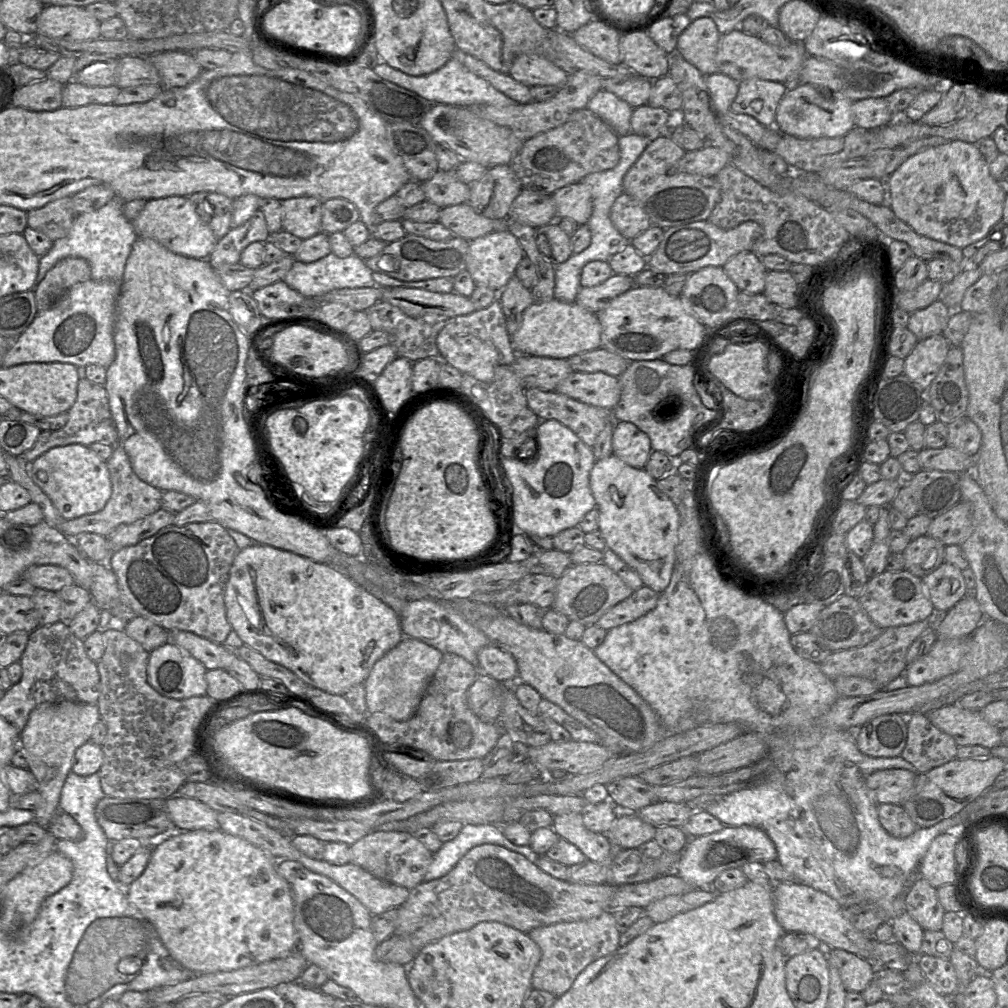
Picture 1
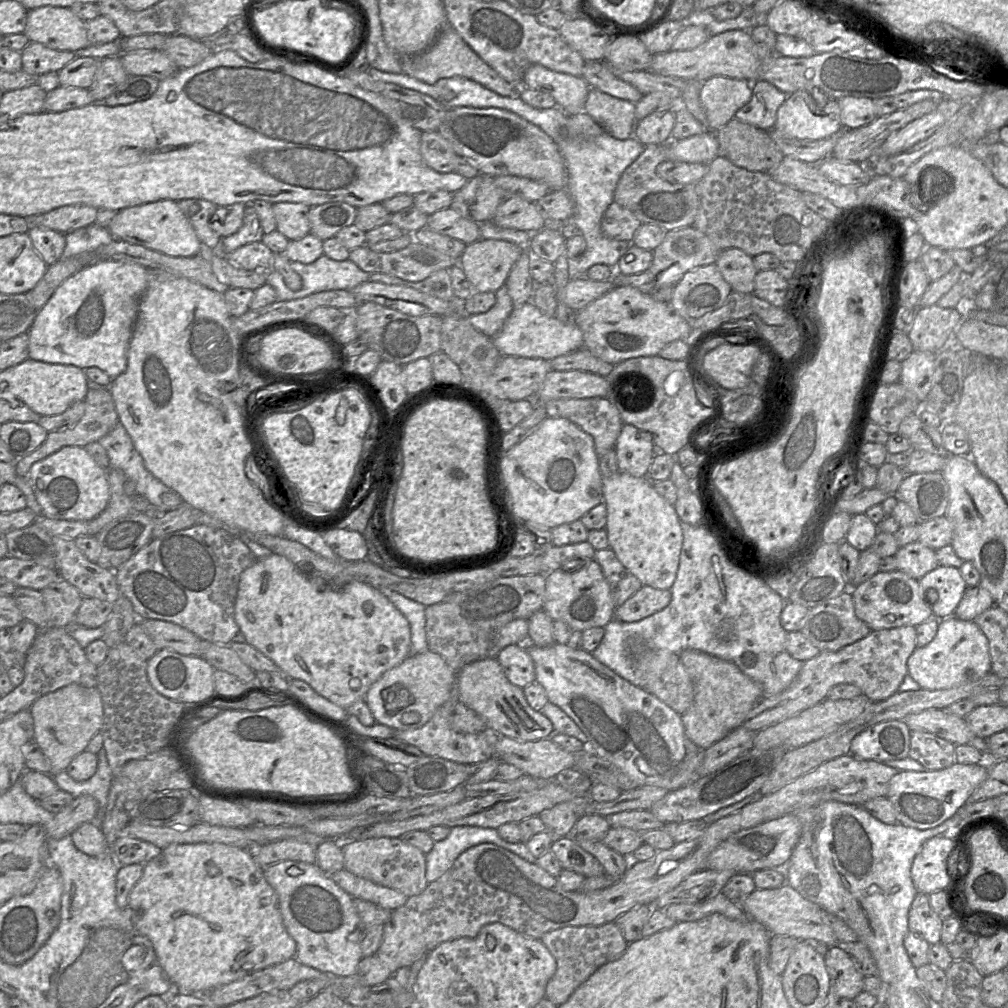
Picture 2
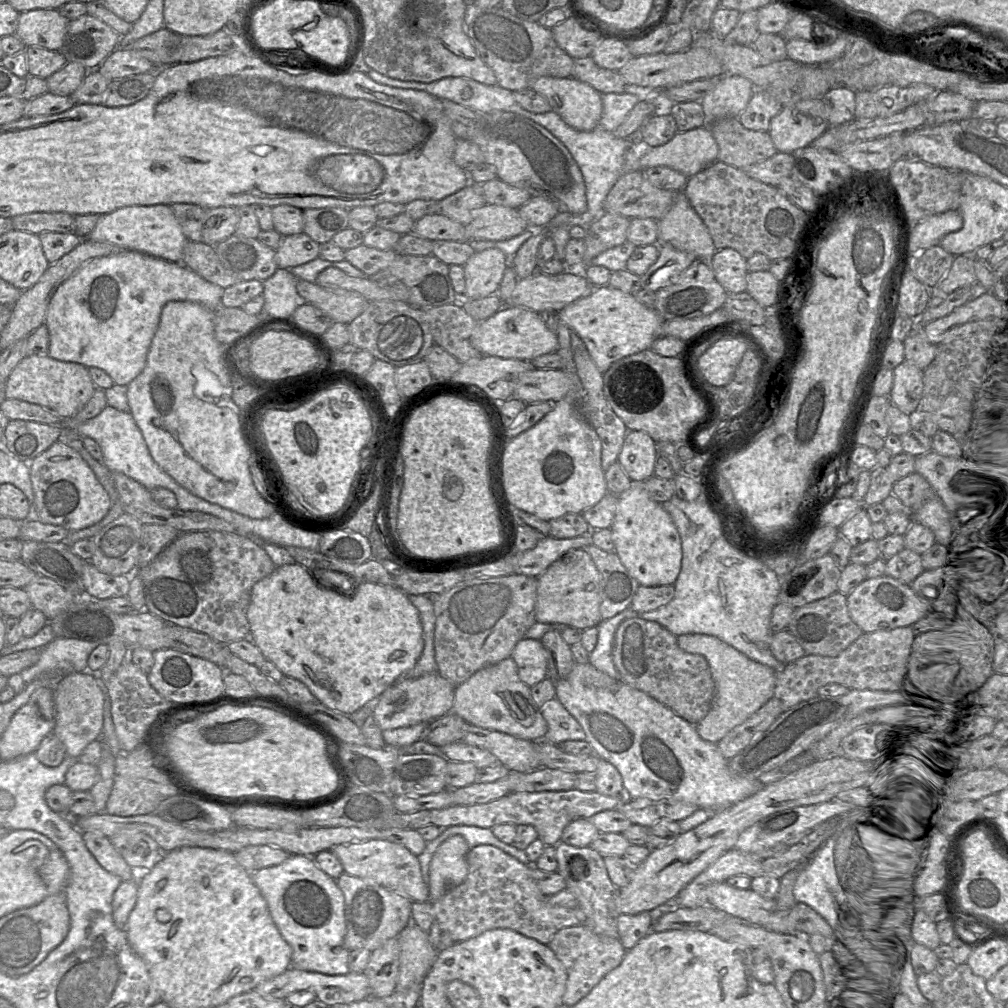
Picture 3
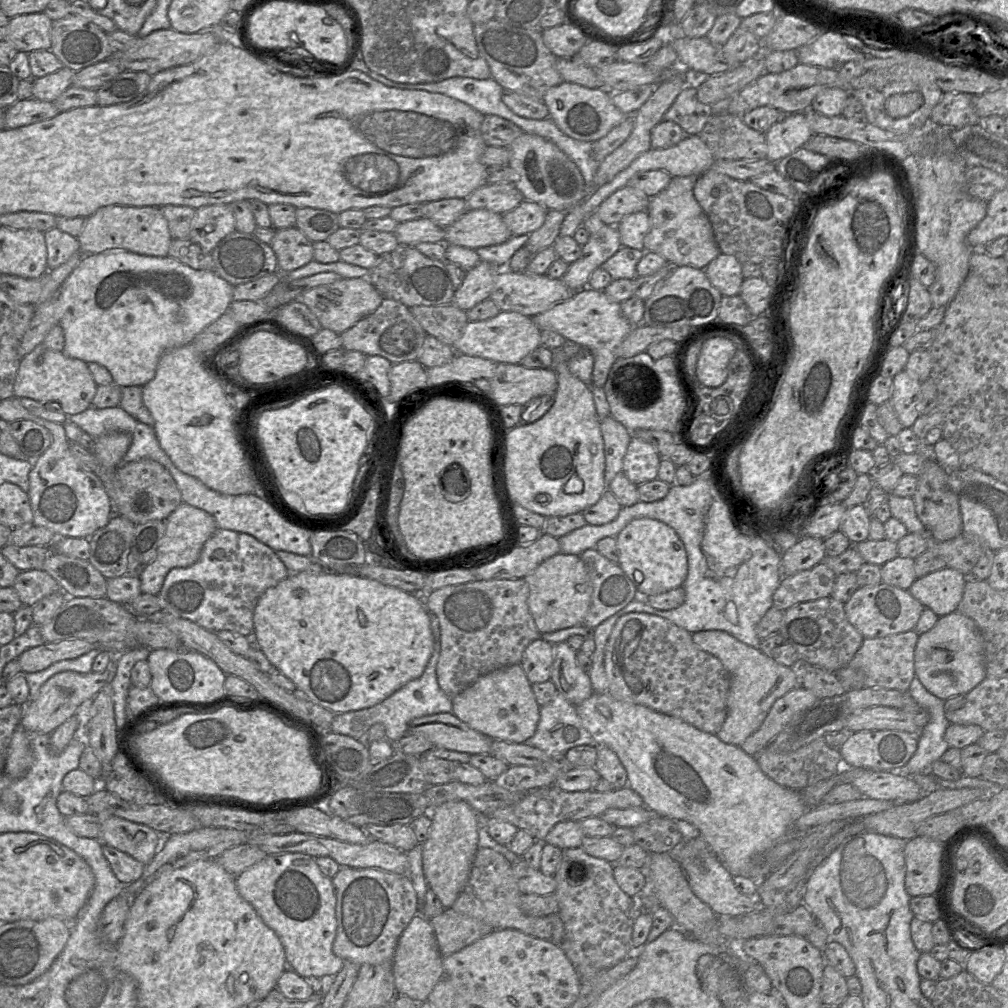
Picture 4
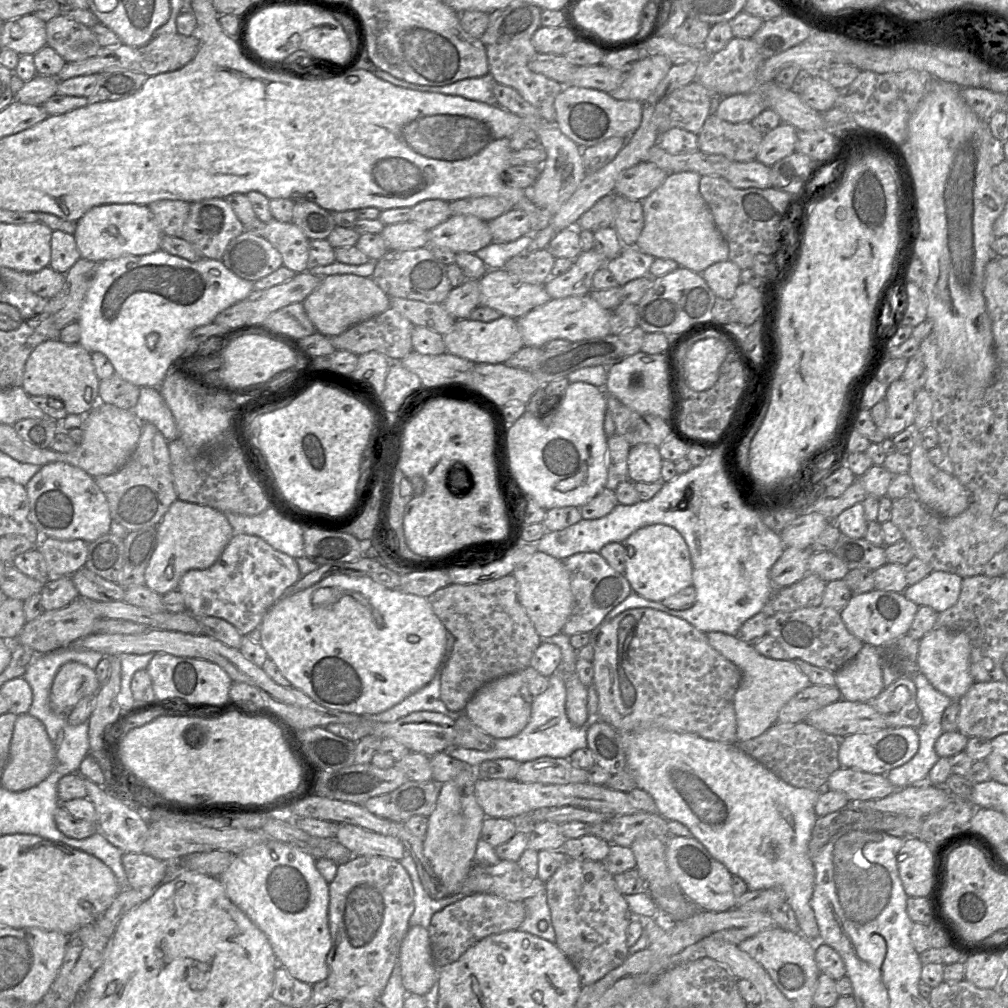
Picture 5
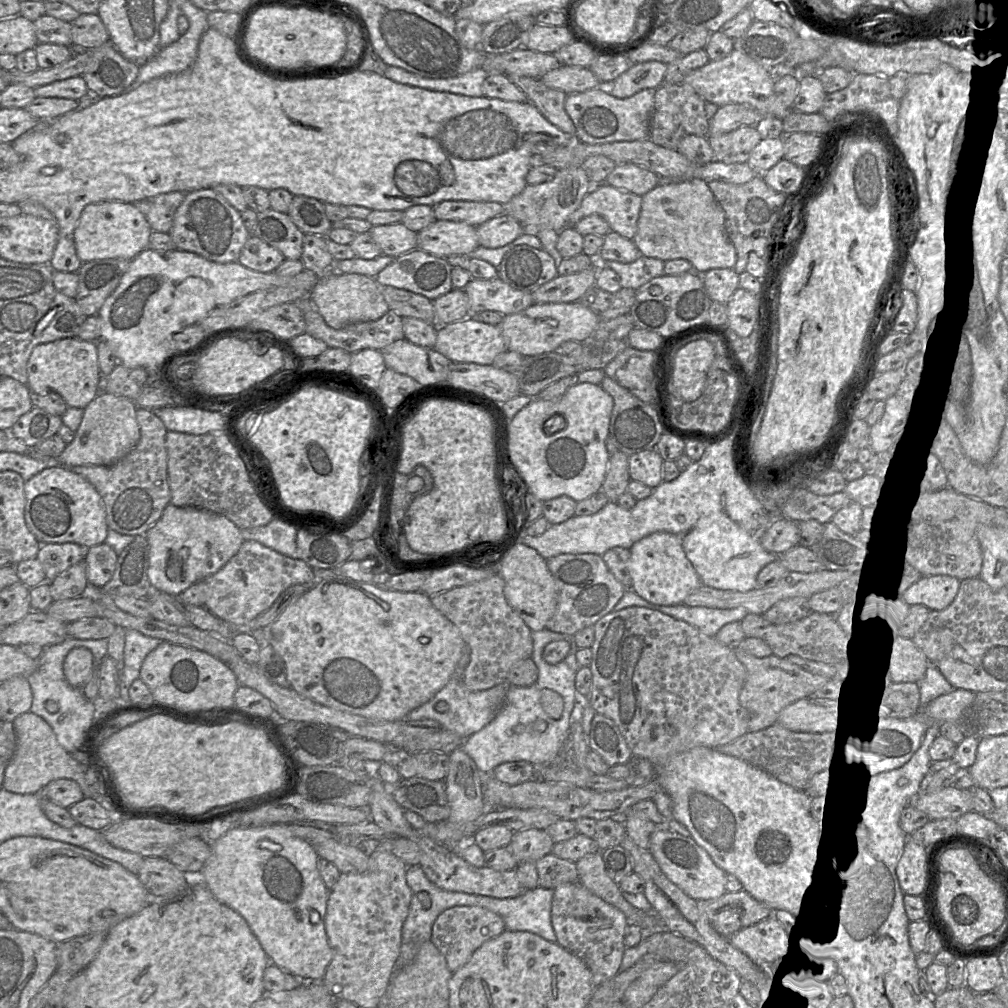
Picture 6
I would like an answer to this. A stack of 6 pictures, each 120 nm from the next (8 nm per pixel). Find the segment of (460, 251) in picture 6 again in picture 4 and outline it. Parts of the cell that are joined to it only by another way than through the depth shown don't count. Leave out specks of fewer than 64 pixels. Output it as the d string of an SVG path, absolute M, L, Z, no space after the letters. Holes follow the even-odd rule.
M475 209L467 210L445 228L444 243L477 249L502 244L511 237L503 215L486 209Z

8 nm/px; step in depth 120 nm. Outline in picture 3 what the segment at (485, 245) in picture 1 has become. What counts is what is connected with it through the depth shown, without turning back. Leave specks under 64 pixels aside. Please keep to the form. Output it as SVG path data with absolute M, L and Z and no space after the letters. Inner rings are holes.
M499 249L475 252L463 265L466 290L461 299L481 299L497 294L509 265L510 258Z

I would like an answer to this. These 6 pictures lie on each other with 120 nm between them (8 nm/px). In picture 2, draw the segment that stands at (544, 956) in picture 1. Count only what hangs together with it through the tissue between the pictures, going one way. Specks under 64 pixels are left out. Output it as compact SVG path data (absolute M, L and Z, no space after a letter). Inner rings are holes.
M613 922L600 926L564 927L545 933L540 940L556 961L555 974L546 986L546 997L556 1006L565 1003L598 968L620 958L629 945Z

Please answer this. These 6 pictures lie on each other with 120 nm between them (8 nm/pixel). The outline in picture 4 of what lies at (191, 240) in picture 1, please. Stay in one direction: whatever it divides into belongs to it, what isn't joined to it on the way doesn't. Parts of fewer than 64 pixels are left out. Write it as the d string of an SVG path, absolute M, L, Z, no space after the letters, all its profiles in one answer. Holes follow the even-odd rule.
M109 205L85 218L85 225L77 237L84 255L110 251L128 251L140 255L169 256L172 237L167 220L158 207Z

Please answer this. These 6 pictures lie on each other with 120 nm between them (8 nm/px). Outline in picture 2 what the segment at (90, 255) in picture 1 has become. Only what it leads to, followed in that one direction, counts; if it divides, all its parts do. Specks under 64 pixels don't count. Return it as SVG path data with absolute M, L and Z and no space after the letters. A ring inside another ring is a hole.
M95 223L65 234L66 245L61 259L93 253L113 241L108 228Z

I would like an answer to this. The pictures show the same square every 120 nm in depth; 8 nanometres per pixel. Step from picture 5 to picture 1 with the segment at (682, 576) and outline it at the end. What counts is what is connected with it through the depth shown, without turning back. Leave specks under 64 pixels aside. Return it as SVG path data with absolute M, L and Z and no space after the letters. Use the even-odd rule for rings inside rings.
M614 455L595 461L589 485L599 511L598 530L612 550L640 576L643 585L662 594L677 564L680 514L644 469L633 468Z

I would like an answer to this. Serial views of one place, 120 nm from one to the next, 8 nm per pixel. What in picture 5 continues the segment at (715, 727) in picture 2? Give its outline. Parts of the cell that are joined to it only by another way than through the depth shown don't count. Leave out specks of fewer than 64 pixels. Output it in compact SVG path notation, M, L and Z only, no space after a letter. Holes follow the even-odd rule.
M722 632L706 633L708 643L742 673L741 683L734 695L737 721L737 742L755 738L776 723L781 708L797 693L811 685L809 678L793 660L775 660L758 653L754 645Z

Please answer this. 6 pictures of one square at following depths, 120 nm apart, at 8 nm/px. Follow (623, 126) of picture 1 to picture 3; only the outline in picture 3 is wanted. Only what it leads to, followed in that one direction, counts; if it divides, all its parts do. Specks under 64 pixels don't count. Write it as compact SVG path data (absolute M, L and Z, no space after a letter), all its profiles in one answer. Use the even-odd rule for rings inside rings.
M628 87L625 92L620 94L601 94L603 110L598 127L613 133L627 118L642 95L642 92L637 91L637 87Z

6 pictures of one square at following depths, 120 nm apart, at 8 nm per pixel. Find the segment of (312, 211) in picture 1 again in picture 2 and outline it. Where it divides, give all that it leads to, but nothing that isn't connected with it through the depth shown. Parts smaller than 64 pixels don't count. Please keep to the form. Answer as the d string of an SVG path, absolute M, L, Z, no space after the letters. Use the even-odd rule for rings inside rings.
M278 202L273 204L277 222L276 230L290 241L301 239L310 232L309 205L297 202Z

